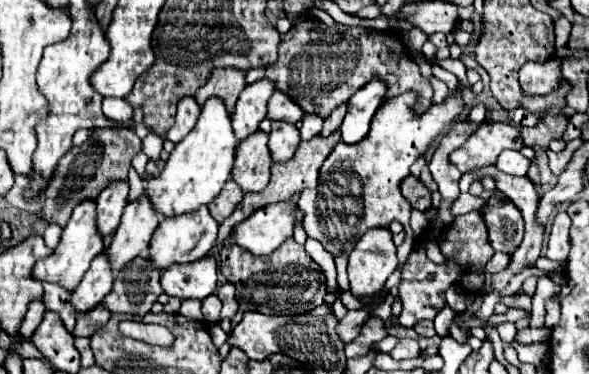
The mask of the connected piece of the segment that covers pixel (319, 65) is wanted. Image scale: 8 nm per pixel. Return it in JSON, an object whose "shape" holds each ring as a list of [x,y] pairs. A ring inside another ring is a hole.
{"shape":[[[345,25],[333,29],[291,29],[289,33],[281,35],[279,59],[275,65],[267,67],[263,79],[275,83],[275,87],[289,95],[305,113],[315,113],[321,119],[327,119],[327,115],[331,115],[331,111],[339,107],[339,103],[347,103],[347,99],[351,99],[351,95],[371,79],[383,79],[387,83],[385,99],[415,91],[419,95],[415,111],[427,111],[433,99],[433,87],[429,79],[421,77],[417,63],[409,59],[403,41],[391,35],[397,33],[379,33]],[[347,71],[351,71],[351,79],[347,79]],[[285,73],[291,79],[285,79]]]}

